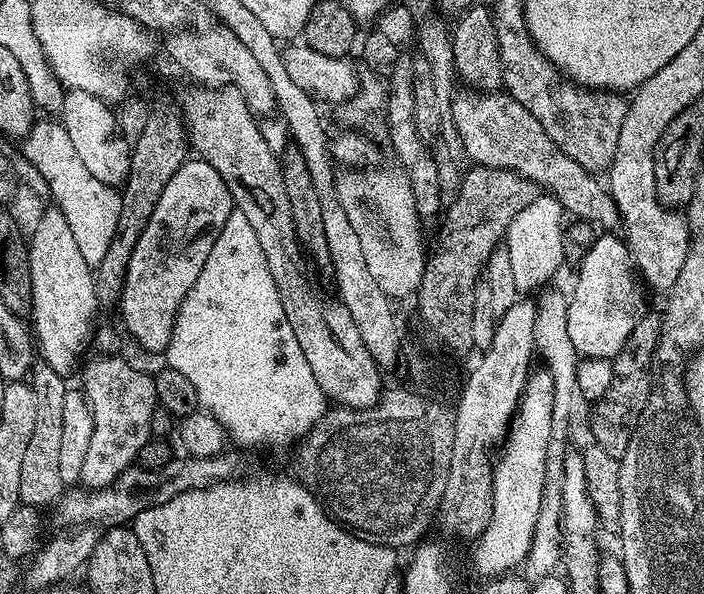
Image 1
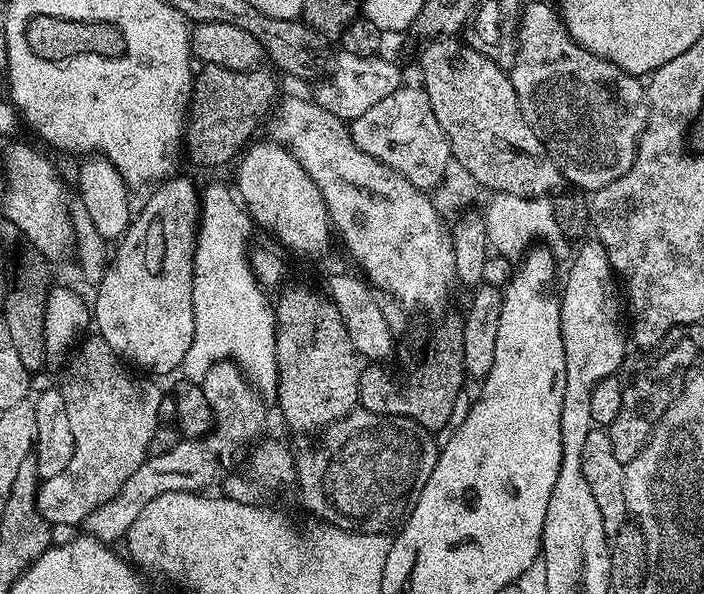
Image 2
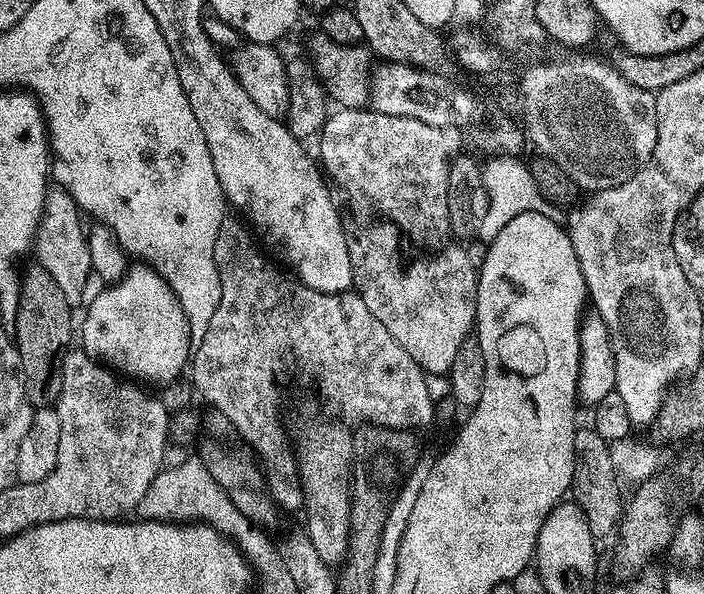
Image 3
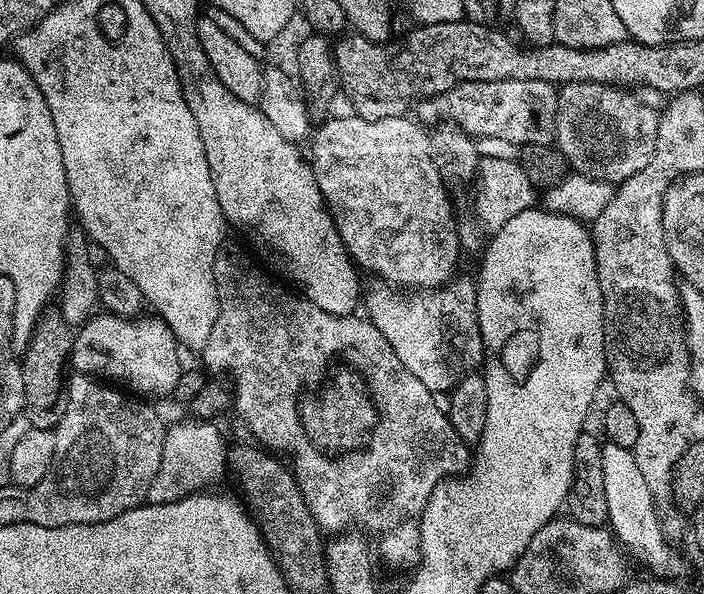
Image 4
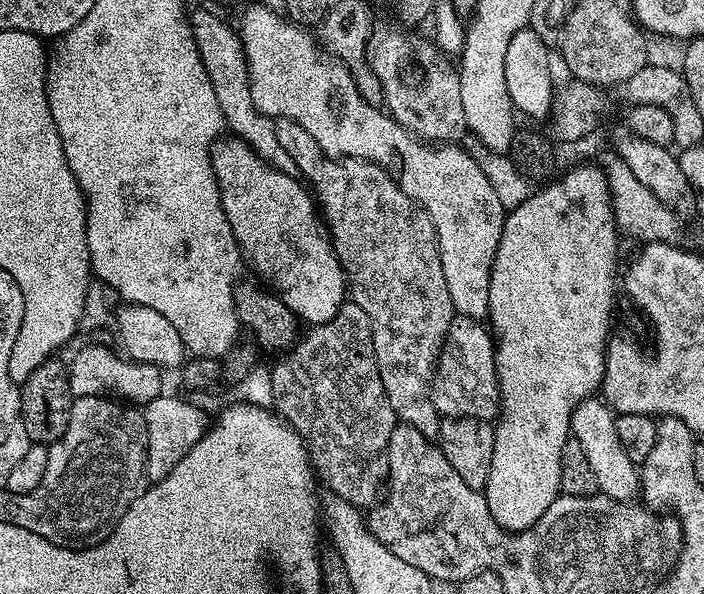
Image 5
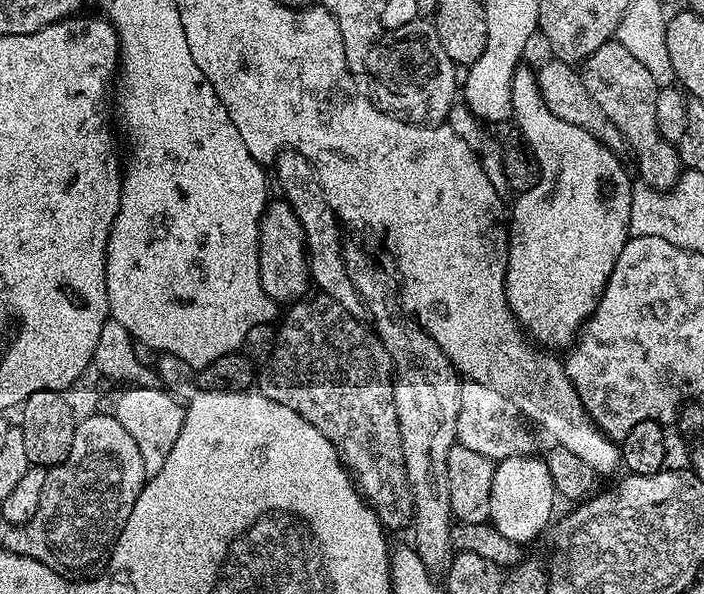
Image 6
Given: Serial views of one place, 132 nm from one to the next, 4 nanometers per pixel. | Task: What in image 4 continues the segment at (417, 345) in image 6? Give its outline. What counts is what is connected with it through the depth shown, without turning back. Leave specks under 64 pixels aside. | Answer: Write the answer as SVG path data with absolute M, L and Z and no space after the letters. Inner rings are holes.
M347 115L336 116L333 120L326 121L321 128L319 125L315 129L314 135L310 140L310 145L312 144L310 163L314 178L318 182L318 190L324 199L324 205L327 206L328 212L336 224L338 234L342 238L349 256L352 258L352 263L356 265L357 269L363 270L365 273L367 273L366 271L373 272L376 278L379 278L383 283L391 284L400 290L441 288L443 284L447 284L449 280L457 275L456 263L460 260L460 252L462 253L462 232L456 229L456 216L452 213L451 202L448 201L449 189L446 187L444 178L440 174L440 169L437 168L432 157L432 147L428 141L429 133L427 131L423 132L419 128L421 125L415 119L412 119L413 121L408 120L407 115L382 118L382 122L366 122L361 116Z

